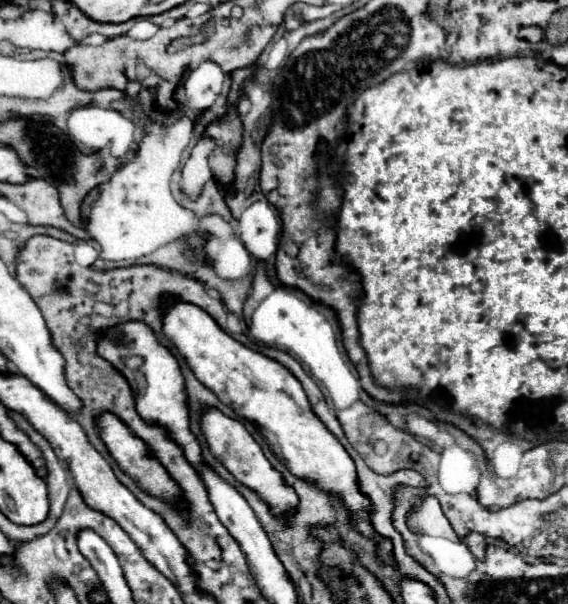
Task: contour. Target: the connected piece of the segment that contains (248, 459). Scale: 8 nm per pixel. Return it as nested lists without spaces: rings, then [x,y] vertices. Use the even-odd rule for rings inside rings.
[[[207,409],[201,419],[201,431],[207,437],[207,445],[211,453],[235,475],[237,481],[241,481],[243,485],[259,493],[259,497],[271,507],[275,515],[293,511],[297,507],[297,493],[289,485],[283,483],[281,473],[273,469],[273,465],[265,459],[261,447],[255,443],[255,439],[249,435],[249,431],[239,421],[225,417],[217,409]]]

